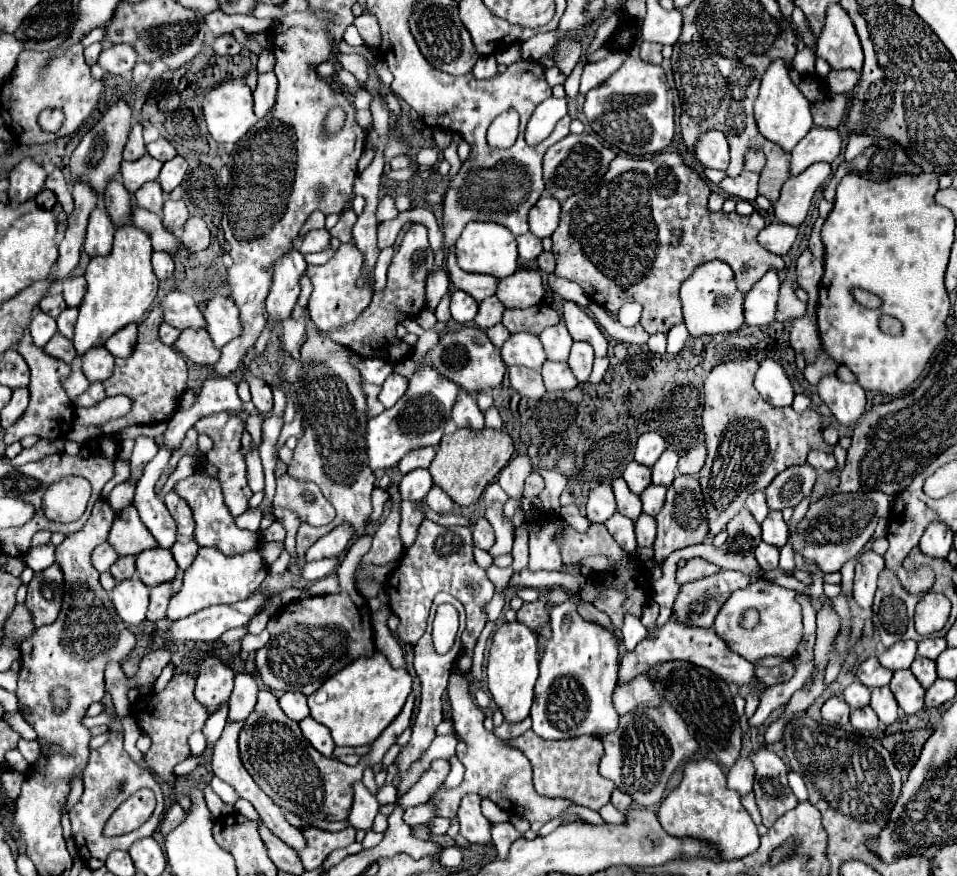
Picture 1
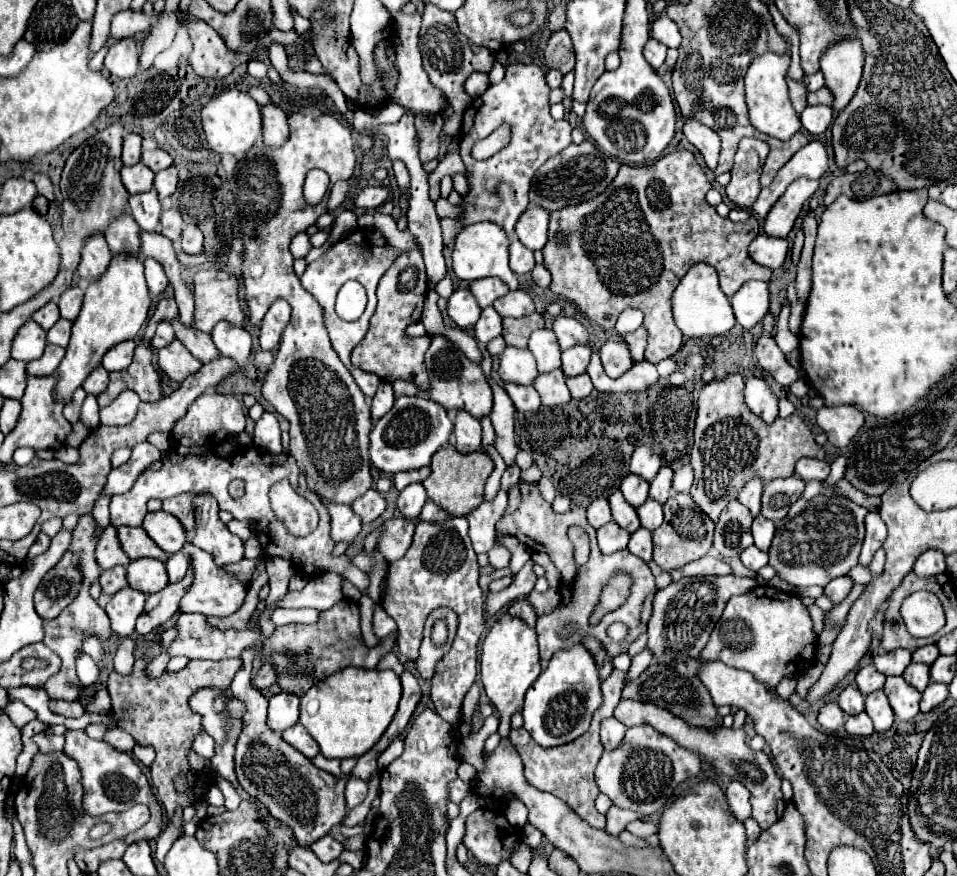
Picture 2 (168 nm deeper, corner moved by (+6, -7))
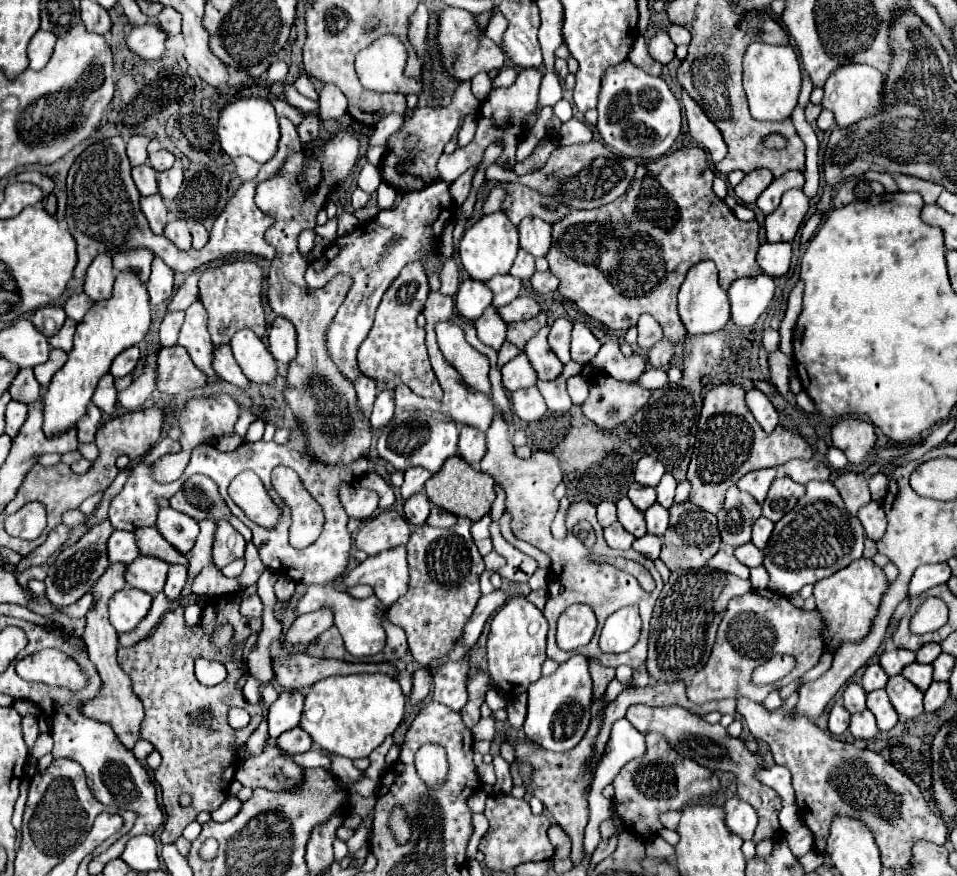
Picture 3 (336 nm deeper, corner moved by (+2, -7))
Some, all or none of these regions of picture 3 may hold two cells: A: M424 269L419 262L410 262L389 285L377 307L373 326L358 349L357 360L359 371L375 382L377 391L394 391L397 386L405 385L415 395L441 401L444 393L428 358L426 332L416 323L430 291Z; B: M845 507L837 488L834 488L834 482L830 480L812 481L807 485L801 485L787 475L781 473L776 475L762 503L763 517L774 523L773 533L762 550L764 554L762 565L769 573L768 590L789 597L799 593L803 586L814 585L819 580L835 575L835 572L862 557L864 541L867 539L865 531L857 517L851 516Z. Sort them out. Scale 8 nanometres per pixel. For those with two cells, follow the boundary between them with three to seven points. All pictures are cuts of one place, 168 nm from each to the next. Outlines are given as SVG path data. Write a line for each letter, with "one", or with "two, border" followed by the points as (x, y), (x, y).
A: one
B: two, border (806, 485), (804, 493), (797, 502), (774, 523)

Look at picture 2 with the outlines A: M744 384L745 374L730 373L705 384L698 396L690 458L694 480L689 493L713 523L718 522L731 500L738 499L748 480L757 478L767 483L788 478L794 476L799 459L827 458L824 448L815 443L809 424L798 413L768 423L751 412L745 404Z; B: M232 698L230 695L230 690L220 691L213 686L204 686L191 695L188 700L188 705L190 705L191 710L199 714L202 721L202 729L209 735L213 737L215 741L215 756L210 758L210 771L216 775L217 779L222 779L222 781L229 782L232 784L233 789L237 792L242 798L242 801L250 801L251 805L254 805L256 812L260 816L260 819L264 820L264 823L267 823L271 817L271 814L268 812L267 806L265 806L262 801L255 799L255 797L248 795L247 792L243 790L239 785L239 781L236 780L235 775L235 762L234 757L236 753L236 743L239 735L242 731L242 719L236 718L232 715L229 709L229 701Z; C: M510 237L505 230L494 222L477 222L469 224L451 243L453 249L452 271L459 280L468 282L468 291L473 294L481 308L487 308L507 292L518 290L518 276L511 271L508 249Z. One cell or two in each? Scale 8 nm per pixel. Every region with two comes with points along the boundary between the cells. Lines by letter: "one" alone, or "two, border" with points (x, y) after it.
A: one
B: one
C: two, border (469, 283), (473, 279), (494, 276), (498, 277), (510, 290)

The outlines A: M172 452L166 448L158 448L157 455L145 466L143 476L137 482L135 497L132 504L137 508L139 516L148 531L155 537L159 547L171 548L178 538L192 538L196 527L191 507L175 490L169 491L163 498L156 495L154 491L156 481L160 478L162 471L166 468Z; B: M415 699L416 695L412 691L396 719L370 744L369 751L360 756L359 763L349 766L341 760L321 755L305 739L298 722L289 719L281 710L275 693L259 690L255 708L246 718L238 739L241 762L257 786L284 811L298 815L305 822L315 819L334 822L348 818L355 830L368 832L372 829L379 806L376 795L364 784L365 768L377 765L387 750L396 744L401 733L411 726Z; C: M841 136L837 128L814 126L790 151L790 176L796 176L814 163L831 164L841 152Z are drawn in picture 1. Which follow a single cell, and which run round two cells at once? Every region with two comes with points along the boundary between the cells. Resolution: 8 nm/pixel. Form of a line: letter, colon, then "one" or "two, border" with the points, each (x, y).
A: two, border (162, 498), (166, 509), (176, 524), (176, 532), (179, 536)
B: two, border (362, 779), (358, 779), (352, 785), (353, 796), (348, 817)
C: one

